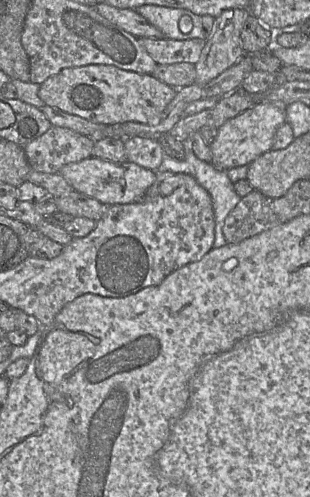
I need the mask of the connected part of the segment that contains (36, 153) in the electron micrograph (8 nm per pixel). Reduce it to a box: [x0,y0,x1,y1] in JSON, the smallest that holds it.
[23,125,94,173]

